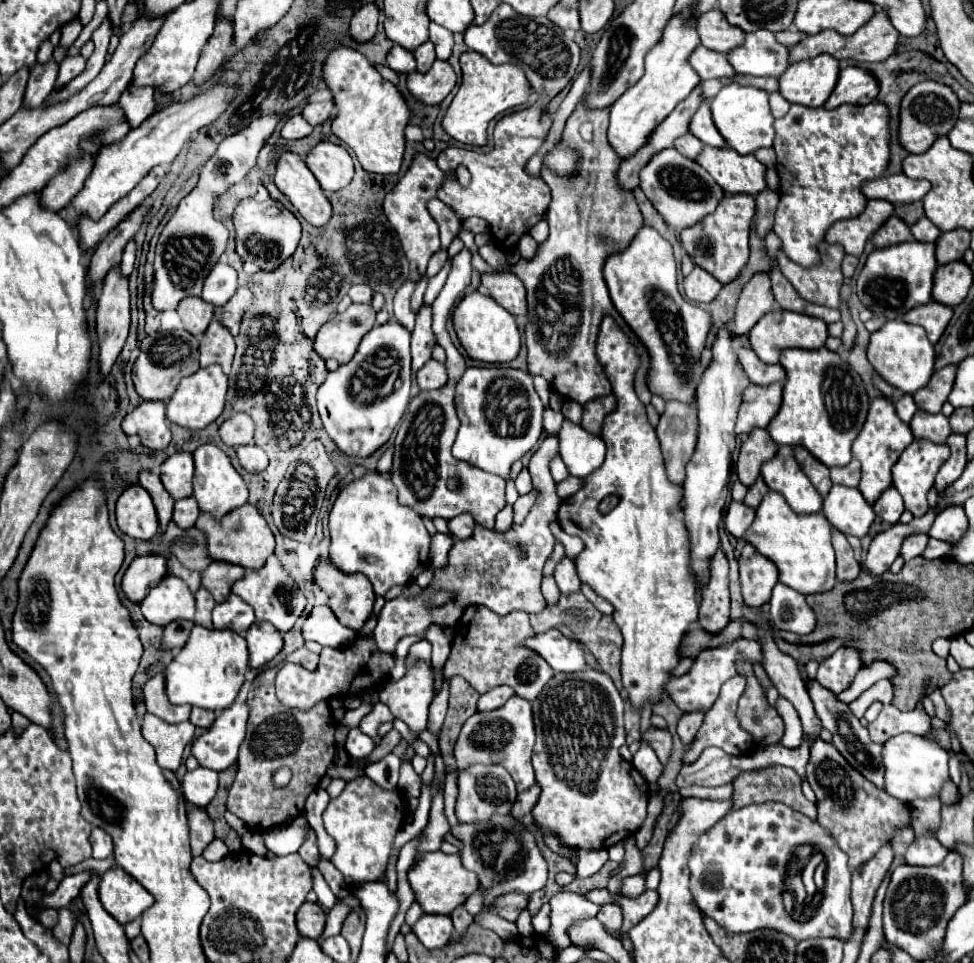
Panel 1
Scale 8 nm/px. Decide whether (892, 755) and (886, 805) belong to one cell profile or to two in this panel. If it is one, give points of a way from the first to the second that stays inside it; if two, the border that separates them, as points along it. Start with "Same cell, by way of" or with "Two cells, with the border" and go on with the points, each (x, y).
Two cells, with the border (886, 790), (886, 792), (890, 793), (893, 797), (896, 797), (897, 799), (900, 799), (901, 801), (904, 801), (906, 804), (909, 805)

